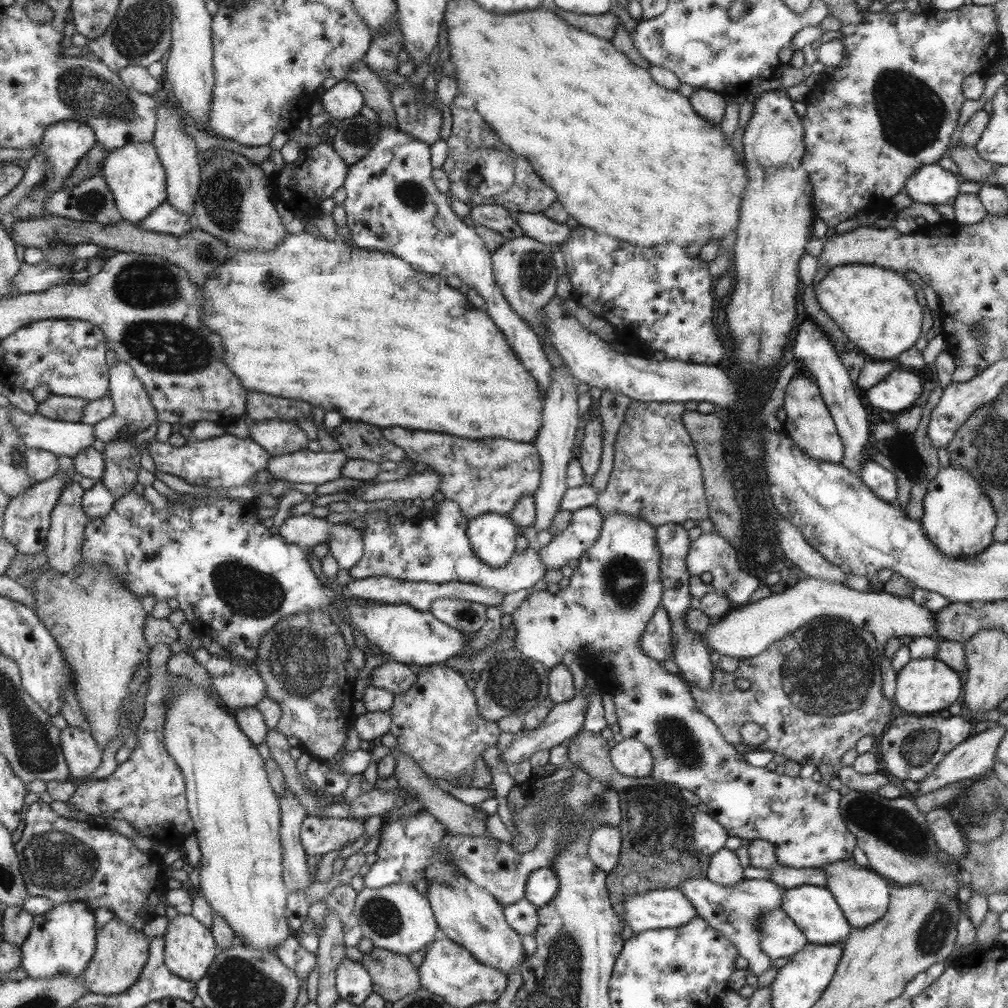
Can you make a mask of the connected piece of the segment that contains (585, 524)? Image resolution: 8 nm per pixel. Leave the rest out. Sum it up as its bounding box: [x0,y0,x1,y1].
[537,505,602,570]

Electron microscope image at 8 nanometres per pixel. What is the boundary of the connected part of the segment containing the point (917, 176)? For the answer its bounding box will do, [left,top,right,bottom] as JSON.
[906,164,961,204]

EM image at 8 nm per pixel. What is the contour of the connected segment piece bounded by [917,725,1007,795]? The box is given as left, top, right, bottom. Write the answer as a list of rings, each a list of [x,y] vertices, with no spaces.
[[[997,725],[997,727],[985,729],[985,731],[975,734],[970,740],[963,741],[962,744],[959,744],[958,747],[951,750],[925,779],[918,782],[917,794],[922,795],[927,792],[933,792],[948,784],[960,782],[963,778],[980,777],[993,770],[993,763],[996,761],[995,753],[997,743],[1007,734],[1006,732],[1006,726]]]

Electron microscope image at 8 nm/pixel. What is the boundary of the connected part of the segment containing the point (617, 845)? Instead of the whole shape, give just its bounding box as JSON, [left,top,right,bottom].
[589,825,621,873]

